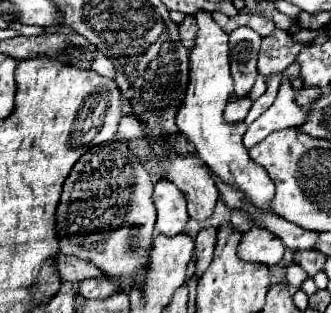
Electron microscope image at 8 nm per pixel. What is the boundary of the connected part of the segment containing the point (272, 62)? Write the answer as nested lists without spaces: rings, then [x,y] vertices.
[[[275,29],[271,35],[263,37],[259,49],[257,71],[267,79],[271,73],[283,73],[309,43],[297,43],[283,29]]]

